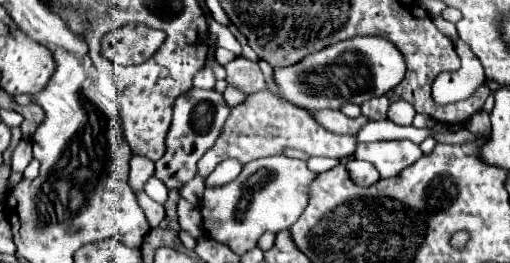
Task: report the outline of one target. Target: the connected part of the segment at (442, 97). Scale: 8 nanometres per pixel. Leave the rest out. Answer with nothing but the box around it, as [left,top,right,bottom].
[432,38,484,104]

